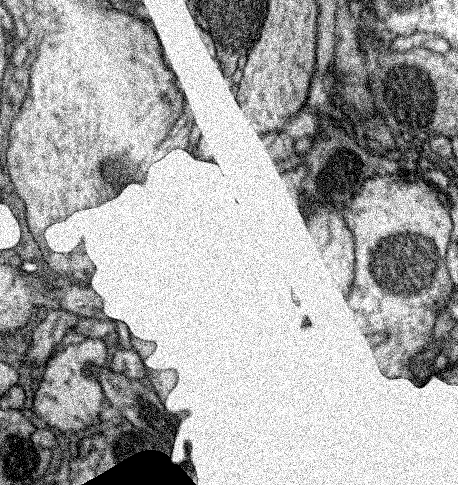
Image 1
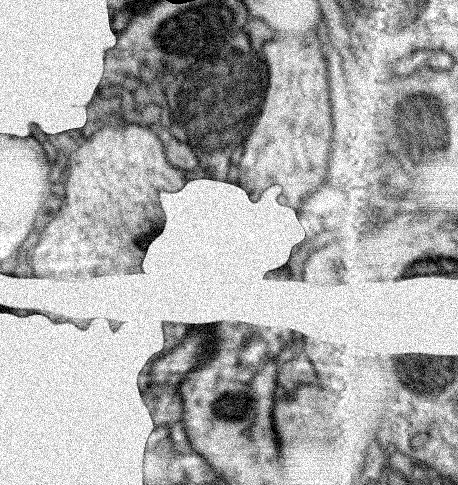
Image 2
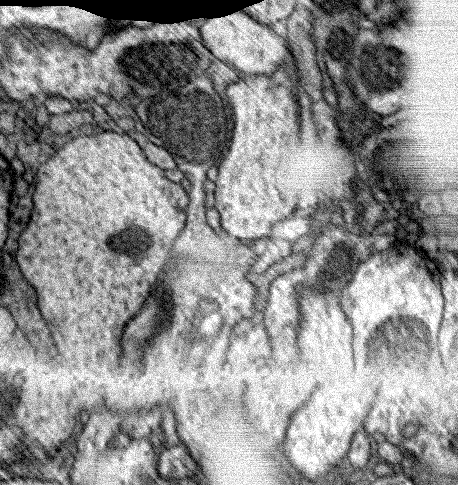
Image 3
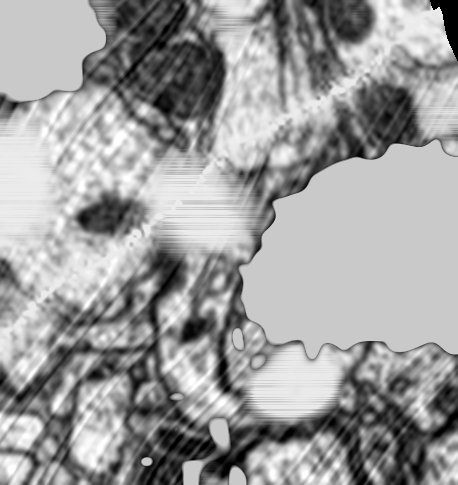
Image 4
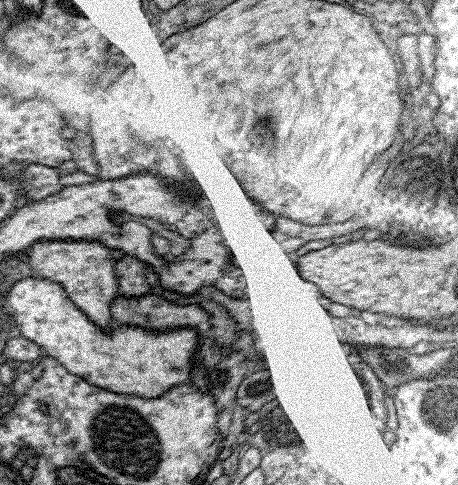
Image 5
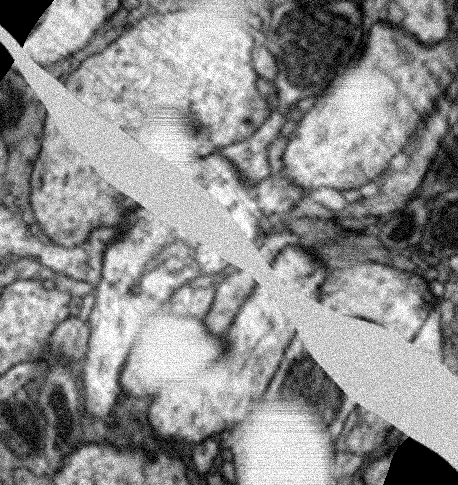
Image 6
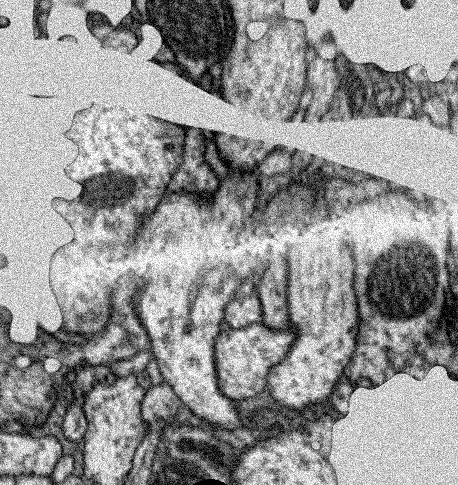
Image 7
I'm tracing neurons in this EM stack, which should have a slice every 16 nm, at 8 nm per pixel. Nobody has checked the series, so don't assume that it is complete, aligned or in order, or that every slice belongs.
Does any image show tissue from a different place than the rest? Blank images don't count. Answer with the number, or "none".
none

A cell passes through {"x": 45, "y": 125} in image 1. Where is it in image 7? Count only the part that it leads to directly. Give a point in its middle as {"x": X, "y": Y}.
{"x": 83, "y": 160}

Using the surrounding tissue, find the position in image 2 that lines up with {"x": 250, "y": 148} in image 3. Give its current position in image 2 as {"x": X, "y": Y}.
{"x": 281, "y": 107}

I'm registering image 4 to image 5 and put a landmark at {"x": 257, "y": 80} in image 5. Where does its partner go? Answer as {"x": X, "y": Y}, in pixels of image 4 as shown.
{"x": 58, "y": 229}

